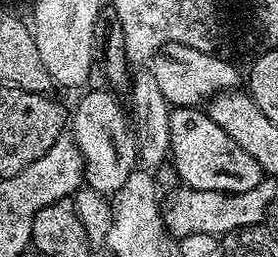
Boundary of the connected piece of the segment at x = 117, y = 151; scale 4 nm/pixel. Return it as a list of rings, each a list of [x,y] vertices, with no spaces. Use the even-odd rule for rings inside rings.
[[[110,90],[87,91],[84,96],[75,107],[75,115],[73,111],[70,116],[69,131],[79,146],[79,154],[83,156],[86,186],[111,197],[137,167],[133,127],[124,104],[122,107]]]

